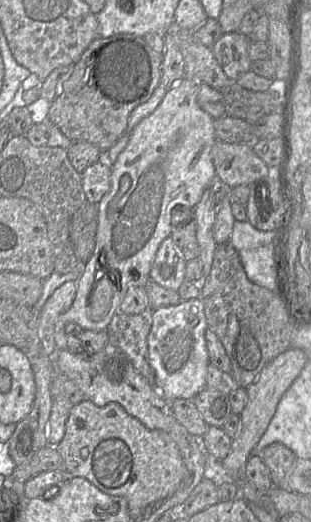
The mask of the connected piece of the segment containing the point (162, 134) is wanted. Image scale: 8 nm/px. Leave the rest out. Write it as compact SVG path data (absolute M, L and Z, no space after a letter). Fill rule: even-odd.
M182 78L178 81L174 86L170 87L161 103L157 106L157 108L147 117L145 117L142 121L140 121L132 131L132 134L128 140L125 148L120 152L114 163L111 165L111 185L109 191L102 197L102 199L97 204L98 207L98 228L96 234L96 244L94 251L89 258L89 260L83 265L81 270L81 276L77 280L77 292L75 295L75 299L71 305L71 307L64 313L58 316L55 323L55 345L57 350L67 350L67 334L65 332L66 325L68 323L75 323L78 327L83 330L92 330L92 331L106 331L109 323L111 322L113 316L119 312L119 306L130 287L140 287L144 288L151 280L150 280L150 270L152 267L152 263L156 252L163 242L165 238L170 235L170 215L172 209L176 205L183 205L188 208L195 208L195 206L199 203L202 198L204 191L210 188L213 183L217 180L216 170L212 161L211 151L213 145L215 144L216 137L214 132L214 118L212 118L208 113L200 108L197 102L197 92L199 88L199 84L197 81L194 81L189 78ZM104 273L110 276L110 279L115 283L115 292L112 298L110 309L106 316L100 321L94 321L88 316L88 304L90 302L92 290L100 284L100 280L103 278Z

